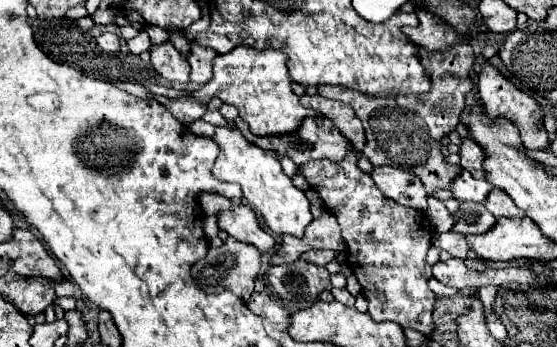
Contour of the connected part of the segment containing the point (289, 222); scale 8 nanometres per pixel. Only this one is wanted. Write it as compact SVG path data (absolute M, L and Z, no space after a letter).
M218 126L216 134L212 136L214 142L220 146L218 160L214 162L214 178L222 182L236 182L242 186L246 202L256 208L272 232L276 234L292 234L302 236L306 226L312 222L310 204L302 190L298 190L292 180L282 172L278 156L272 150L262 150L250 144L236 128Z

